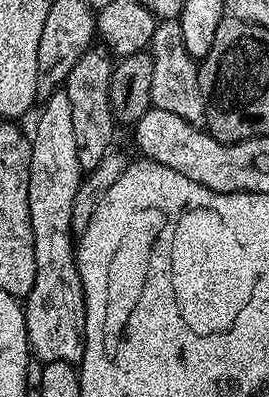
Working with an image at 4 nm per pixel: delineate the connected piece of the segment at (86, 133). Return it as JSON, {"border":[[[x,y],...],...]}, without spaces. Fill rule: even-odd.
{"border":[[[92,47],[85,51],[85,55],[81,55],[81,59],[77,59],[77,63],[73,63],[66,70],[65,90],[69,97],[70,110],[73,111],[74,142],[77,143],[79,167],[83,171],[97,167],[101,159],[112,152],[114,146],[111,144],[115,141],[117,122],[115,112],[111,110],[109,103],[112,68],[112,54],[106,48]]]}

